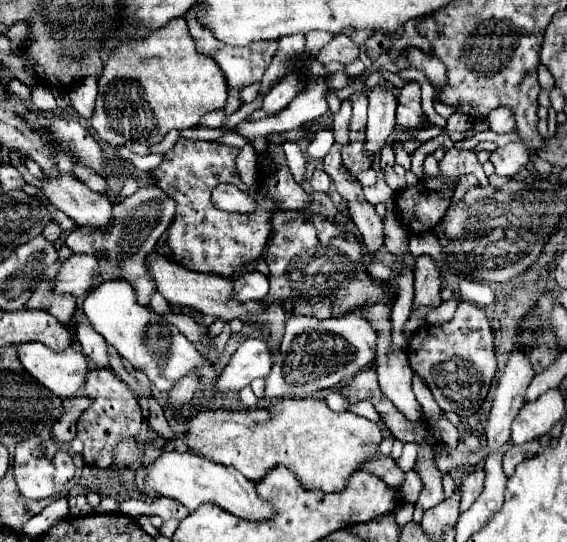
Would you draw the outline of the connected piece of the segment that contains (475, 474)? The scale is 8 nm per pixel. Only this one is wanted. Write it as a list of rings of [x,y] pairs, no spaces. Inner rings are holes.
[[[475,468],[471,470],[461,486],[459,486],[459,492],[461,492],[461,502],[459,502],[459,512],[465,512],[467,508],[471,508],[471,504],[479,498],[481,490],[483,490],[483,480],[485,480],[485,474],[483,474],[483,468]]]

